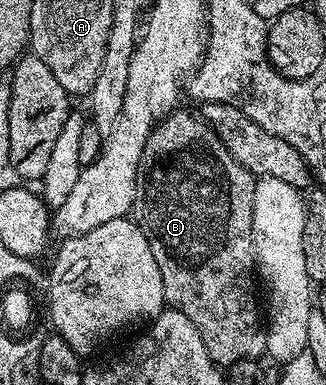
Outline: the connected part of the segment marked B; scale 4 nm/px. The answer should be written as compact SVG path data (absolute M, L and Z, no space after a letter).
M176 110L162 117L155 129L149 134L149 142L145 142L145 154L139 163L139 185L135 195L133 219L149 242L149 250L153 250L153 259L157 261L157 270L161 270L161 286L167 308L176 308L201 334L201 342L205 342L205 350L209 350L209 358L220 366L230 366L242 360L259 360L267 351L267 333L261 319L261 304L255 301L255 284L257 288L257 261L255 258L255 239L253 238L253 194L257 177L245 166L238 164L229 154L221 138L212 130L211 125L202 115Z

